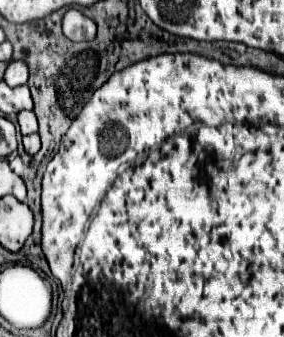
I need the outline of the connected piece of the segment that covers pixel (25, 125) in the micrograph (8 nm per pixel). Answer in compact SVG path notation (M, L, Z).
M23 110L17 114L17 122L19 122L19 128L21 128L21 134L33 134L37 132L37 118L33 112L29 110Z

